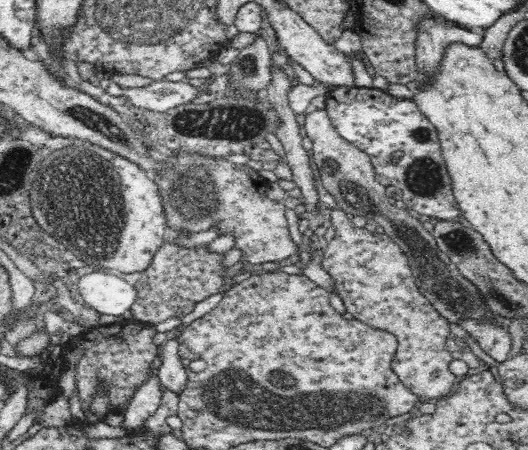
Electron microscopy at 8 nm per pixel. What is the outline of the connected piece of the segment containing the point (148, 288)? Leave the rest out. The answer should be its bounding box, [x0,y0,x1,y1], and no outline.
[130,232,227,323]

